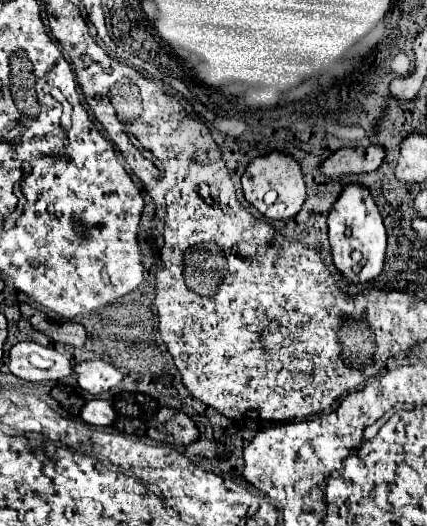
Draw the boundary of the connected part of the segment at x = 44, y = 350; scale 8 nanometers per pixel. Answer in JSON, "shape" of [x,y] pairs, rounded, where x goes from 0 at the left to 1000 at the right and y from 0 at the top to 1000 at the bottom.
{"shape":[[[44,648],[26,660],[21,702],[35,717],[77,728],[148,721],[171,705],[157,679],[82,648]]]}

